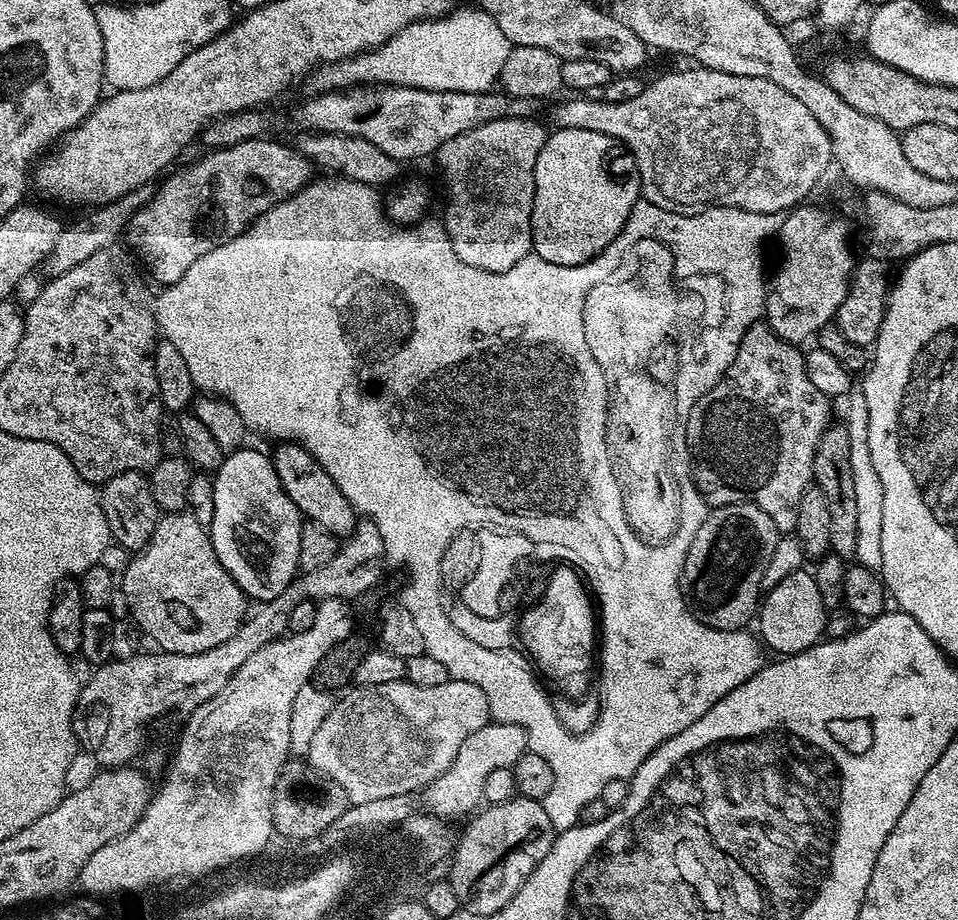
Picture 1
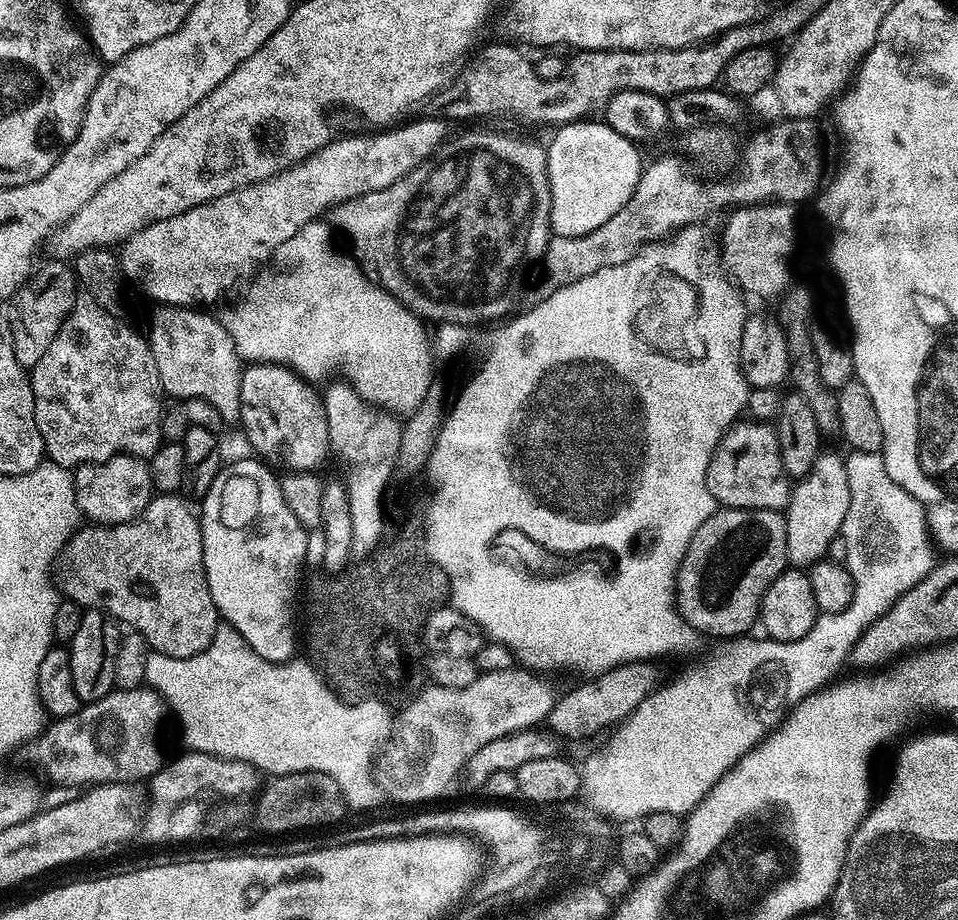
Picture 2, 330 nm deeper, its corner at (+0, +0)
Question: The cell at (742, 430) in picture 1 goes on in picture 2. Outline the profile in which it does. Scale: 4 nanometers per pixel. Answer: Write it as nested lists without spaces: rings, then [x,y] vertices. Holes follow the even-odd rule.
[[[748,418],[745,424],[733,424],[714,450],[706,482],[710,494],[714,494],[717,505],[724,507],[725,504],[728,508],[787,509],[790,480],[782,471],[780,439],[776,437],[775,427],[771,423],[757,422],[752,418]]]

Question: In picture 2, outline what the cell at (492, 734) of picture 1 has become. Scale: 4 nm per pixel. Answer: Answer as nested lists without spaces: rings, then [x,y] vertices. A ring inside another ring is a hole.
[[[651,663],[622,664],[595,677],[590,684],[580,684],[573,692],[557,699],[546,724],[553,737],[564,740],[584,740],[596,736],[603,728],[611,729],[627,718],[657,687],[656,672]]]

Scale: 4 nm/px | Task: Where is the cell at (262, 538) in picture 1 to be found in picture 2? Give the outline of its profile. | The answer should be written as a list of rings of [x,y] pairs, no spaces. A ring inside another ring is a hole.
[[[259,459],[236,460],[232,465],[221,467],[220,473],[214,478],[210,490],[204,495],[202,507],[199,509],[198,519],[200,521],[200,533],[202,534],[202,546],[204,547],[204,573],[206,582],[210,590],[210,598],[214,598],[214,606],[217,613],[232,627],[238,630],[238,634],[260,655],[264,660],[271,664],[282,664],[293,659],[296,648],[296,628],[292,625],[292,607],[296,604],[296,591],[300,588],[300,571],[304,568],[304,559],[308,556],[308,536],[309,533],[294,518],[294,513],[290,511],[290,506],[286,506],[286,498],[280,489],[280,481],[277,473],[269,465],[261,462]]]

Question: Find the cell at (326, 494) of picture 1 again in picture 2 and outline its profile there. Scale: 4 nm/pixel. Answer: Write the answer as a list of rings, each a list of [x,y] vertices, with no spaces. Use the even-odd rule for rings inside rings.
[[[249,363],[241,371],[242,378],[242,410],[239,423],[244,424],[244,432],[252,443],[252,448],[263,463],[276,470],[291,472],[311,472],[318,469],[324,459],[329,459],[328,423],[322,403],[321,393],[315,392],[313,385],[301,379],[291,369],[280,364]]]

